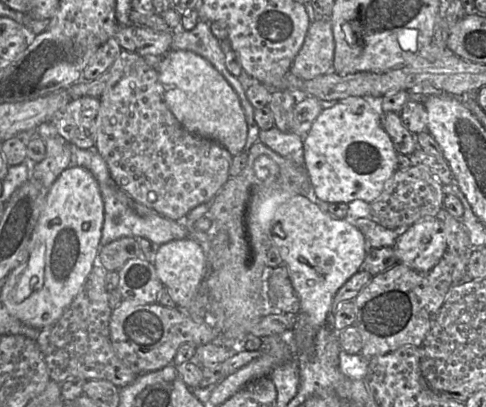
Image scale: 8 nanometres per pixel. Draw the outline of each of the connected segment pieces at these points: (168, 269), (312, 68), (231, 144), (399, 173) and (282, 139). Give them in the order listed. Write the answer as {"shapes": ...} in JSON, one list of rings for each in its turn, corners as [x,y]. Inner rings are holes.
{"shapes":[[[[191,238],[164,243],[158,247],[154,266],[176,306],[188,309],[205,275],[202,247]]],[[[319,17],[310,23],[301,49],[294,58],[289,72],[311,80],[332,70],[335,42],[329,17]]],[[[170,50],[157,68],[164,101],[187,132],[218,142],[235,156],[246,143],[247,123],[238,95],[220,72],[202,56],[187,50]]],[[[410,165],[405,170],[396,169],[385,183],[382,193],[369,204],[371,220],[384,228],[402,231],[423,219],[435,217],[443,207],[442,185],[423,165]]],[[[275,126],[260,130],[258,141],[298,165],[304,165],[303,139],[293,132],[282,132]]]]}

